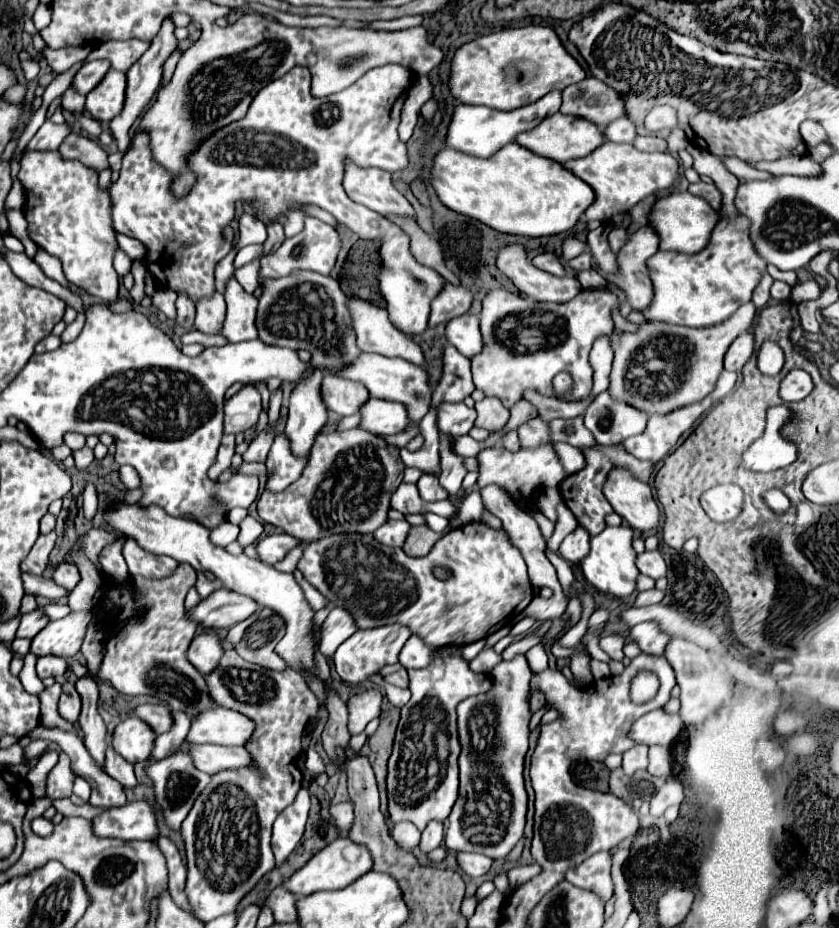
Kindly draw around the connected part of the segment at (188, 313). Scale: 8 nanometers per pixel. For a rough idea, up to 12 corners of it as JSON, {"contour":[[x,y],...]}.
{"contour":[[178,293],[176,321],[184,329],[194,325],[194,303]]}

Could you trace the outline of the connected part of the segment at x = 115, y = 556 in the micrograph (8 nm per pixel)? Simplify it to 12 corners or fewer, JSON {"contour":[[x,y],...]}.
{"contour":[[120,537],[102,551],[106,575],[118,581],[128,577]]}

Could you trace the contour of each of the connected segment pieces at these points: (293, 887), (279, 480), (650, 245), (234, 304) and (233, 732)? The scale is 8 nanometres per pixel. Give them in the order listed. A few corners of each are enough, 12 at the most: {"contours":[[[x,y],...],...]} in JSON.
{"contours":[[[336,839],[282,885],[296,897],[342,889],[372,869],[366,847]],[[278,435],[266,457],[266,489],[286,489],[302,475],[306,459],[292,455]],[[638,227],[604,275],[632,309],[650,305],[646,259],[658,251],[652,227]],[[232,277],[226,283],[230,343],[256,339],[258,301]],[[214,707],[192,719],[186,741],[244,745],[254,723]]]}

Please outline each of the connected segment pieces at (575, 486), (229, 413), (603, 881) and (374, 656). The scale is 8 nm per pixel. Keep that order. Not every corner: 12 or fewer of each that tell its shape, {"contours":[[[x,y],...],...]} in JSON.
{"contours":[[[616,447],[584,449],[586,467],[560,483],[578,525],[596,535],[612,513],[602,485],[614,465],[648,483],[654,465]],[[242,387],[224,405],[224,433],[258,423],[260,393]],[[602,851],[566,871],[566,881],[612,897],[610,853]],[[404,625],[358,629],[332,661],[346,683],[362,683],[408,641]]]}

